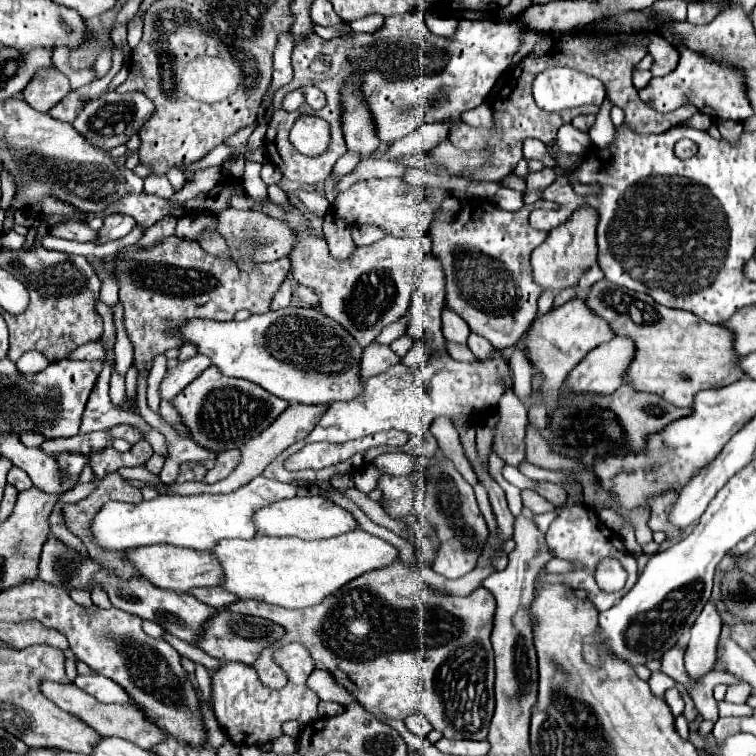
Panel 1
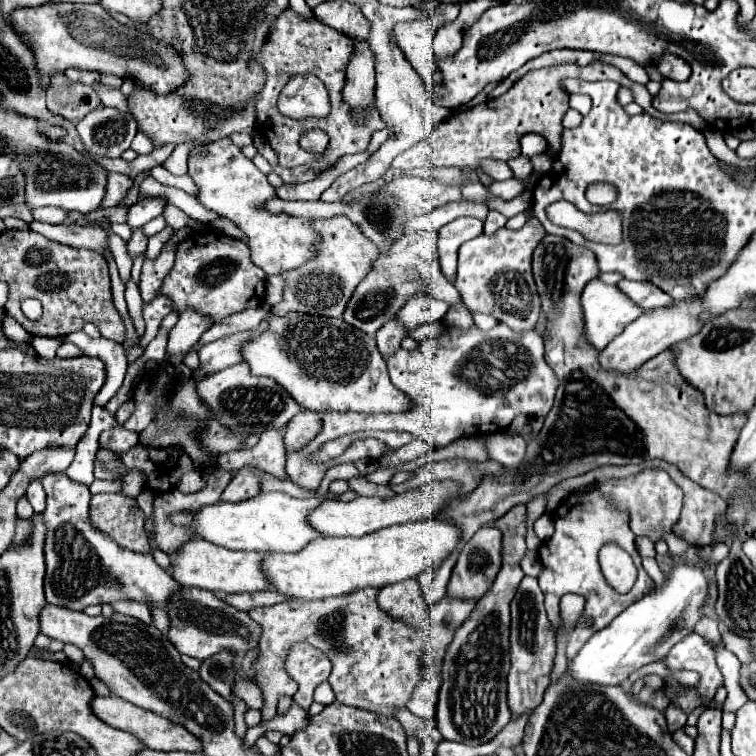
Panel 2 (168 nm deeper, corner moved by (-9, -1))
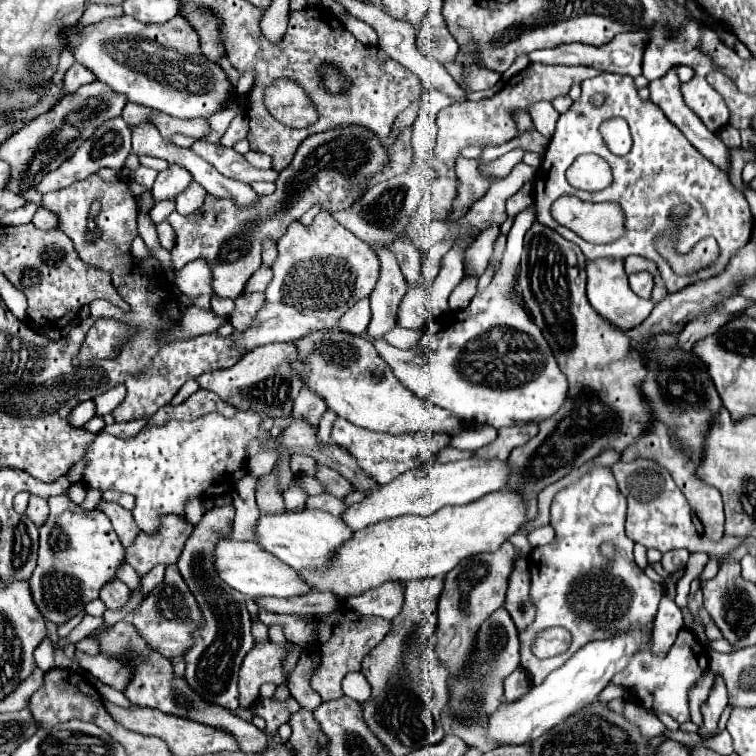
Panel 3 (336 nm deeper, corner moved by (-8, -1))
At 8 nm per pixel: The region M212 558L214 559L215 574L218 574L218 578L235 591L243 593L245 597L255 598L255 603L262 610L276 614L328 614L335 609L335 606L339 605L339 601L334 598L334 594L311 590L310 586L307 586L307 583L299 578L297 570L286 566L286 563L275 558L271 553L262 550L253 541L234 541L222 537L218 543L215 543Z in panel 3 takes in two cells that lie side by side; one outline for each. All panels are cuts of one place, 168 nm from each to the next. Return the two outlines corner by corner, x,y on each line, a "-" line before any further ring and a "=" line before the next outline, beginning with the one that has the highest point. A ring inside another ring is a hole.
222,537
218,543
215,543
212,558
214,559
215,574
218,574
218,578
235,591
243,593
245,597
288,598
311,592
310,586
307,586
307,583
299,578
297,570
286,566
286,563
262,550
253,541
234,541
=
311,590
300,596
255,598
258,608
276,614
328,614
339,605
334,594

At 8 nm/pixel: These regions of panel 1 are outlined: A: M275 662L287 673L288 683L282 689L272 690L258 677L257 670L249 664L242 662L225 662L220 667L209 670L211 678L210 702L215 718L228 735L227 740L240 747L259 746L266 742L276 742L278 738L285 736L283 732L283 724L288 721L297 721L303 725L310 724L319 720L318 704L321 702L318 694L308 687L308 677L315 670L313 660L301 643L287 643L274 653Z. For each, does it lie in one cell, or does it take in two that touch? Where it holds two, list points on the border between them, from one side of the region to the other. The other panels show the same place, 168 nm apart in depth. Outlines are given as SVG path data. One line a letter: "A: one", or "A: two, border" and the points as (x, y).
A: one

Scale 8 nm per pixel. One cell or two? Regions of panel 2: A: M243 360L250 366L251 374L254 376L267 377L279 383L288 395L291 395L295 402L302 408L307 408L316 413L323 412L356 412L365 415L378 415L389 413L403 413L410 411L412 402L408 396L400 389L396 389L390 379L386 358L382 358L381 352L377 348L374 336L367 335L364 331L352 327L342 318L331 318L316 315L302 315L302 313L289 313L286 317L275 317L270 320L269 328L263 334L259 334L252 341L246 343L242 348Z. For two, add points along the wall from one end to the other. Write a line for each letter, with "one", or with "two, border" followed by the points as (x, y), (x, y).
A: one

